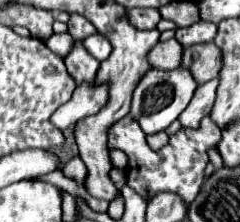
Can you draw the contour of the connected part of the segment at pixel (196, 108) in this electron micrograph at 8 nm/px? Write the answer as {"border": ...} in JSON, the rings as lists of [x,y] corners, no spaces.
{"border":[[[215,78],[215,80],[211,80],[211,82],[201,84],[201,86],[195,90],[195,94],[193,94],[193,98],[191,98],[191,102],[189,102],[189,106],[187,106],[187,110],[181,112],[181,118],[179,118],[181,126],[197,128],[199,120],[201,120],[205,114],[209,114],[211,108],[213,108],[217,86],[219,86],[219,80]]]}

